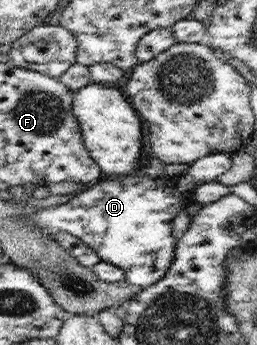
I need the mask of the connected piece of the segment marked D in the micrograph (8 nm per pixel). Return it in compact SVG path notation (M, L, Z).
M219 153L194 162L192 169L183 175L160 176L157 178L140 173L110 176L108 179L102 179L89 185L85 192L76 193L76 196L64 205L41 209L33 216L33 219L47 231L67 231L79 236L89 246L98 250L104 261L125 269L129 281L146 289L162 281L167 273L171 272L171 267L175 264L175 259L178 256L178 240L174 235L173 224L175 218L183 210L188 210L191 205L195 204L197 189L203 184L217 181L219 176L229 172L234 164L233 155Z

